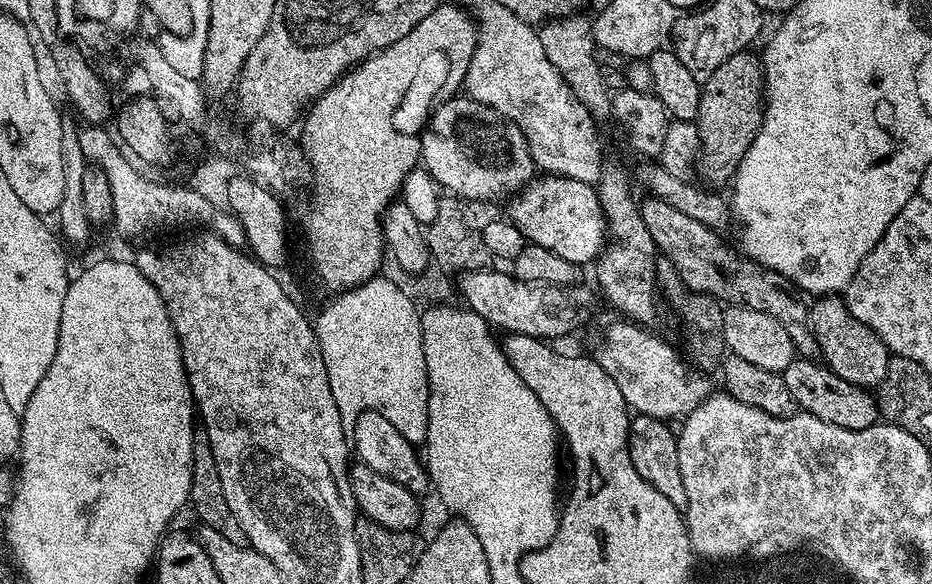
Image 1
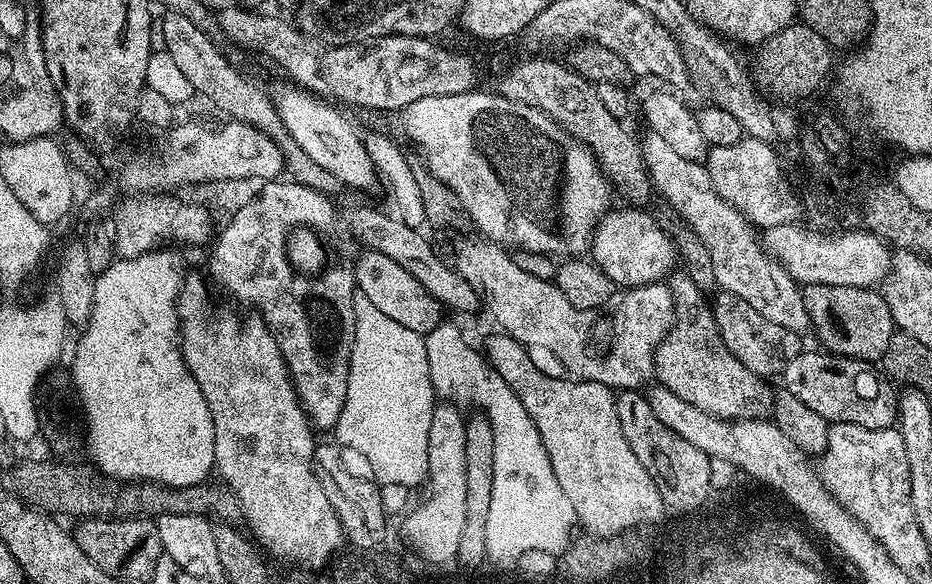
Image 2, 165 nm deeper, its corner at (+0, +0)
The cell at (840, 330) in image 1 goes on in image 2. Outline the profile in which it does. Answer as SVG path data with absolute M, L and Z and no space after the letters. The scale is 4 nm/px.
M806 284L802 288L808 323L820 335L820 340L827 351L838 356L849 356L855 360L869 362L883 361L886 346L897 331L892 320L890 306L886 306L883 295L871 288L854 286L822 286Z

